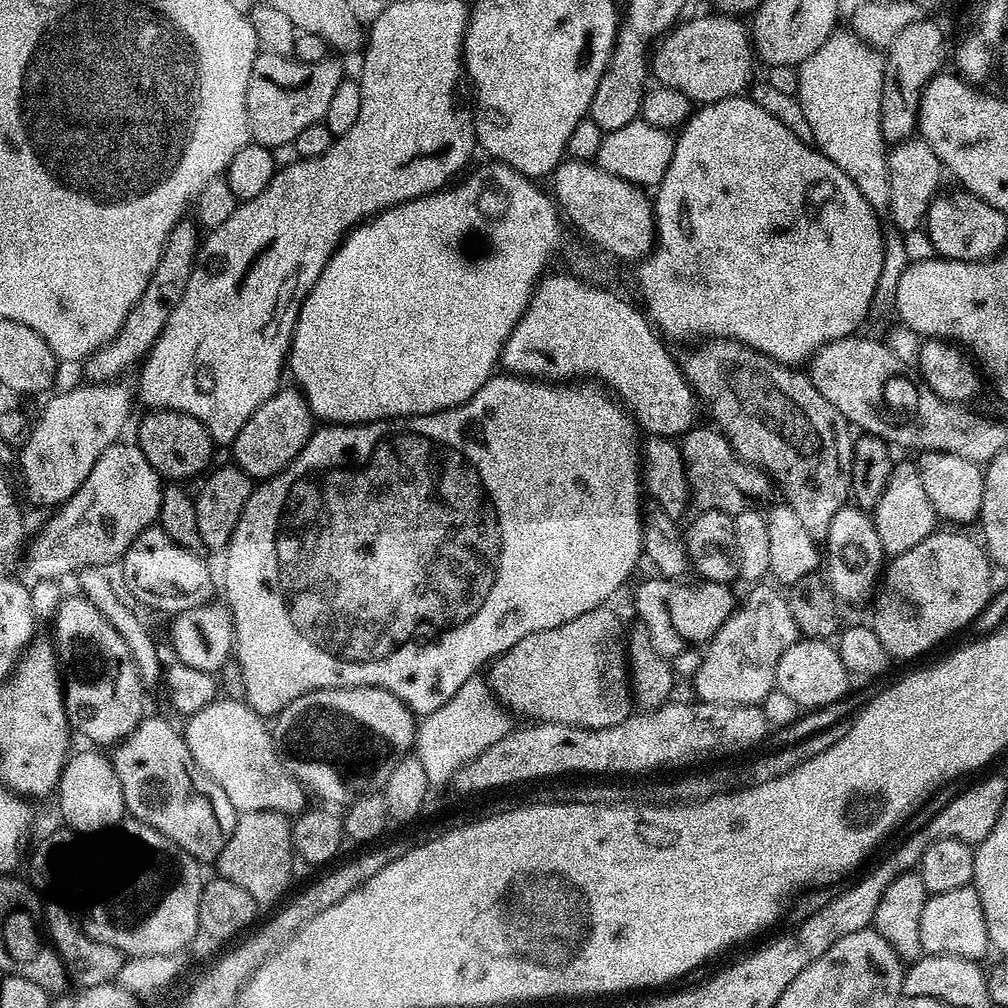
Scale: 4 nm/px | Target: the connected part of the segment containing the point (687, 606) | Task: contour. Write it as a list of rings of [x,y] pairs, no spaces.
[[[655,578],[656,580],[644,580],[636,588],[636,612],[639,623],[646,626],[646,630],[650,630],[650,642],[654,642],[654,650],[658,650],[658,654],[667,656],[669,658],[678,655],[682,650],[686,650],[689,646],[704,646],[711,640],[712,635],[724,625],[726,618],[730,618],[730,614],[736,611],[738,607],[737,597],[732,597],[732,588],[726,584],[719,584],[718,582],[710,582],[709,580],[703,582],[695,582],[696,584],[684,584],[688,582],[681,582],[676,578]]]

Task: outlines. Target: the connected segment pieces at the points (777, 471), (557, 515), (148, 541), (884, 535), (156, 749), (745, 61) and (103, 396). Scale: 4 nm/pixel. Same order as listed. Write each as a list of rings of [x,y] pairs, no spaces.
[[[708,338],[700,344],[688,356],[688,361],[683,361],[684,377],[692,385],[692,391],[696,394],[696,399],[701,405],[708,407],[708,412],[712,415],[711,423],[723,432],[724,436],[732,443],[732,448],[736,451],[736,455],[747,464],[755,464],[764,472],[772,477],[778,492],[781,492],[783,503],[788,504],[794,510],[794,514],[798,514],[798,519],[806,526],[806,530],[810,530],[810,534],[817,538],[824,538],[830,530],[830,524],[834,519],[834,514],[838,510],[847,505],[850,500],[850,489],[852,486],[852,446],[854,443],[853,433],[850,431],[850,425],[844,419],[842,414],[838,414],[838,410],[834,410],[834,406],[830,406],[830,402],[826,402],[826,398],[822,398],[822,394],[818,394],[818,390],[812,385],[811,379],[807,375],[804,376],[795,367],[787,364],[779,364],[774,358],[770,358],[766,354],[762,354],[758,350],[754,350],[750,346],[743,344],[741,340],[733,340],[731,338]]]
[[[493,374],[493,376],[492,376],[492,377],[490,377],[490,378],[489,378],[489,380],[487,380],[487,381],[486,381],[486,383],[484,383],[484,385],[483,385],[483,386],[482,386],[482,387],[480,387],[480,388],[479,388],[479,390],[478,390],[478,391],[476,391],[476,393],[475,393],[475,394],[473,394],[473,395],[472,395],[472,397],[470,397],[470,399],[468,399],[468,400],[467,400],[467,401],[466,401],[466,402],[465,402],[465,404],[459,404],[459,405],[458,405],[458,406],[454,406],[454,407],[453,407],[453,408],[447,408],[447,409],[446,409],[446,410],[442,410],[442,411],[441,411],[441,412],[431,412],[431,413],[430,413],[430,414],[426,414],[426,415],[425,415],[425,416],[405,416],[405,417],[403,417],[403,418],[389,418],[389,419],[387,419],[387,420],[374,420],[374,421],[372,421],[372,423],[371,423],[371,424],[334,424],[334,423],[331,423],[331,422],[328,422],[328,423],[325,423],[325,424],[324,424],[324,425],[323,425],[323,426],[320,426],[320,427],[317,427],[317,428],[316,428],[316,429],[315,429],[315,431],[313,431],[313,433],[312,433],[312,437],[311,437],[311,438],[309,438],[309,440],[308,440],[308,441],[307,441],[307,442],[306,442],[306,446],[302,446],[302,450],[301,450],[301,451],[300,451],[300,453],[298,453],[298,454],[297,454],[297,455],[296,455],[296,457],[295,457],[295,458],[294,458],[294,459],[292,459],[292,461],[291,461],[291,462],[289,462],[289,464],[287,464],[287,465],[286,465],[286,466],[285,466],[285,467],[284,467],[284,469],[283,469],[283,470],[281,470],[281,471],[280,471],[280,473],[278,473],[278,474],[277,474],[277,475],[276,475],[276,476],[272,476],[272,477],[270,477],[270,479],[268,479],[268,480],[265,480],[265,481],[263,481],[263,482],[260,482],[260,483],[257,483],[257,484],[256,484],[256,485],[255,485],[255,487],[253,487],[253,490],[252,490],[252,497],[250,497],[250,499],[248,499],[248,501],[247,501],[247,502],[246,502],[246,506],[245,506],[245,507],[244,507],[244,509],[243,509],[243,510],[242,510],[242,518],[238,518],[238,526],[237,526],[237,527],[236,527],[236,529],[235,529],[235,530],[234,530],[234,534],[233,534],[233,535],[232,535],[232,537],[231,537],[231,538],[230,538],[230,542],[229,542],[229,543],[228,543],[228,547],[227,547],[227,549],[226,549],[226,555],[228,555],[228,557],[226,557],[226,558],[225,558],[225,560],[224,560],[224,592],[225,592],[225,594],[226,594],[226,595],[228,595],[228,597],[226,597],[226,603],[227,603],[227,605],[228,605],[228,607],[229,607],[229,609],[230,609],[230,611],[231,611],[231,613],[232,613],[232,626],[233,626],[233,629],[234,629],[234,656],[235,656],[235,659],[236,659],[236,660],[237,660],[237,661],[238,661],[238,667],[239,667],[239,670],[240,670],[240,673],[241,673],[241,674],[242,674],[242,678],[243,678],[243,679],[244,679],[244,694],[243,694],[243,699],[244,699],[244,700],[245,700],[245,701],[246,701],[246,702],[247,702],[247,704],[248,704],[248,705],[250,705],[250,707],[251,707],[251,708],[253,708],[253,709],[254,709],[254,711],[256,711],[256,712],[257,712],[257,713],[258,713],[258,714],[259,714],[259,715],[260,715],[260,716],[263,716],[263,717],[265,717],[265,718],[272,718],[272,717],[275,717],[275,715],[276,715],[276,713],[278,713],[278,712],[281,712],[281,710],[282,710],[282,709],[284,709],[284,708],[285,708],[285,707],[286,707],[286,705],[287,705],[287,704],[289,704],[289,703],[290,703],[290,702],[294,702],[294,698],[298,698],[298,697],[299,697],[299,696],[301,696],[301,695],[302,695],[302,694],[306,694],[306,693],[307,693],[307,692],[313,692],[313,691],[314,691],[314,690],[318,690],[318,689],[319,689],[319,688],[353,688],[353,687],[354,687],[354,686],[374,686],[374,687],[375,687],[375,688],[385,688],[385,689],[386,689],[386,690],[390,690],[390,691],[391,691],[391,692],[393,692],[393,693],[394,693],[394,695],[396,695],[396,696],[397,696],[397,697],[398,697],[398,698],[399,698],[399,699],[400,699],[400,700],[401,700],[401,702],[403,702],[403,703],[404,703],[404,704],[405,704],[405,705],[406,705],[406,706],[407,706],[407,708],[408,708],[408,709],[410,709],[410,710],[411,710],[411,712],[413,712],[413,714],[415,714],[415,715],[416,715],[416,716],[417,716],[417,717],[420,717],[420,718],[423,718],[423,717],[425,717],[425,716],[428,716],[428,715],[429,715],[429,714],[431,714],[431,713],[432,713],[432,712],[433,712],[433,711],[434,711],[434,710],[438,710],[438,709],[439,709],[439,708],[440,708],[440,707],[441,707],[441,706],[443,706],[443,704],[445,704],[445,703],[446,703],[446,702],[450,702],[450,698],[454,698],[454,694],[458,694],[458,690],[459,690],[459,689],[460,689],[460,687],[462,687],[462,685],[464,685],[464,683],[465,683],[465,682],[467,682],[467,681],[468,681],[468,679],[469,679],[469,678],[471,678],[471,676],[475,676],[475,675],[477,675],[477,673],[479,673],[479,672],[480,672],[480,671],[481,671],[481,670],[480,670],[480,669],[479,669],[479,668],[480,668],[480,667],[482,667],[482,668],[481,668],[481,669],[483,669],[483,668],[484,668],[484,667],[485,667],[485,665],[487,665],[487,664],[488,664],[488,663],[489,663],[489,662],[491,662],[491,661],[493,661],[493,660],[495,660],[495,659],[496,659],[496,657],[497,657],[497,656],[500,656],[500,655],[502,655],[502,653],[503,653],[503,652],[505,652],[505,651],[506,651],[506,650],[510,650],[510,646],[514,646],[514,642],[518,642],[518,641],[519,641],[519,640],[521,640],[521,639],[522,639],[522,638],[526,638],[526,634],[534,634],[534,633],[535,633],[535,632],[537,632],[537,631],[538,631],[538,630],[550,630],[550,629],[551,629],[551,628],[553,628],[553,627],[554,627],[554,626],[562,626],[562,622],[570,622],[570,618],[578,618],[578,614],[586,614],[586,610],[594,610],[594,609],[595,609],[595,608],[599,608],[599,607],[601,607],[601,606],[604,606],[604,605],[607,605],[607,604],[608,604],[608,603],[609,603],[609,601],[611,601],[611,600],[608,600],[608,599],[610,599],[610,598],[611,598],[611,596],[612,596],[612,595],[614,595],[614,594],[615,594],[615,592],[616,592],[616,591],[618,591],[618,590],[619,590],[619,588],[620,588],[620,587],[622,587],[622,586],[623,586],[623,584],[624,584],[624,583],[626,583],[626,582],[627,582],[627,580],[628,580],[628,579],[630,579],[630,578],[631,578],[631,576],[632,576],[632,571],[634,571],[634,570],[635,570],[635,568],[636,568],[636,563],[638,563],[638,562],[639,562],[639,560],[642,560],[642,553],[643,553],[643,550],[644,550],[644,542],[645,542],[645,541],[644,541],[644,539],[643,539],[643,538],[642,538],[642,499],[641,499],[641,500],[640,500],[640,496],[641,496],[641,497],[642,497],[642,436],[641,436],[641,433],[640,433],[640,432],[639,432],[639,431],[638,431],[638,425],[637,425],[637,423],[636,423],[636,421],[635,421],[635,420],[633,420],[633,419],[632,419],[632,417],[631,417],[631,415],[629,415],[629,413],[628,413],[628,412],[627,412],[627,411],[626,411],[626,408],[625,408],[625,405],[623,405],[623,404],[621,404],[621,403],[620,403],[620,401],[619,401],[619,399],[617,399],[617,397],[616,397],[616,396],[615,396],[615,395],[613,395],[613,393],[612,393],[612,392],[611,392],[611,391],[609,391],[609,389],[607,389],[607,388],[605,388],[605,387],[604,387],[604,385],[603,385],[603,383],[600,383],[600,382],[545,382],[545,381],[542,381],[542,380],[538,380],[538,379],[535,379],[535,378],[525,378],[525,377],[522,377],[522,376],[514,376],[514,375],[511,375],[511,374]]]
[[[151,526],[134,538],[119,563],[126,586],[137,605],[145,604],[156,612],[175,614],[194,610],[213,599],[212,572],[202,557],[200,552],[192,552],[174,542],[163,528]]]
[[[897,463],[890,474],[890,482],[886,482],[886,490],[882,490],[882,498],[878,498],[878,506],[871,513],[876,524],[881,546],[889,557],[910,550],[910,546],[918,546],[922,538],[937,531],[938,517],[934,506],[930,506],[930,498],[926,498],[926,489],[922,487],[922,478],[918,474],[915,463]]]
[[[149,715],[125,740],[111,749],[110,759],[122,782],[124,807],[129,817],[158,830],[186,850],[197,862],[215,861],[234,830],[238,813],[218,786],[194,762],[181,729],[160,716]]]
[[[715,15],[696,16],[693,20],[688,21],[685,19],[683,22],[677,23],[655,45],[654,51],[650,56],[650,72],[659,87],[677,88],[682,94],[686,94],[689,100],[705,105],[718,102],[722,98],[739,96],[753,83],[754,49],[749,25],[735,15]]]
[[[83,382],[69,392],[60,392],[40,412],[28,441],[18,452],[24,488],[36,504],[59,506],[85,482],[94,464],[108,447],[121,439],[120,431],[132,412],[134,392],[124,382]]]

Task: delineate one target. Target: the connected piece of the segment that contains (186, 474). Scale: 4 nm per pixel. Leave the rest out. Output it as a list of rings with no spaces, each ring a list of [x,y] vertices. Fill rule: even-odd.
[[[152,410],[147,415],[141,422],[134,440],[149,460],[150,466],[165,481],[188,482],[191,476],[198,475],[211,462],[214,441],[198,418],[167,410]]]

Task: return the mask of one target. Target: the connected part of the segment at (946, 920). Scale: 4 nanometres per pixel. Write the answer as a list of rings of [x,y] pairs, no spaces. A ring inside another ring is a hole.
[[[969,886],[967,888],[959,888],[958,890],[946,890],[946,894],[938,894],[937,896],[929,895],[928,901],[922,906],[922,930],[920,931],[920,947],[929,956],[961,956],[967,960],[983,961],[983,956],[990,952],[988,942],[988,931],[986,930],[986,918],[982,914],[982,902],[978,898],[975,888]]]

